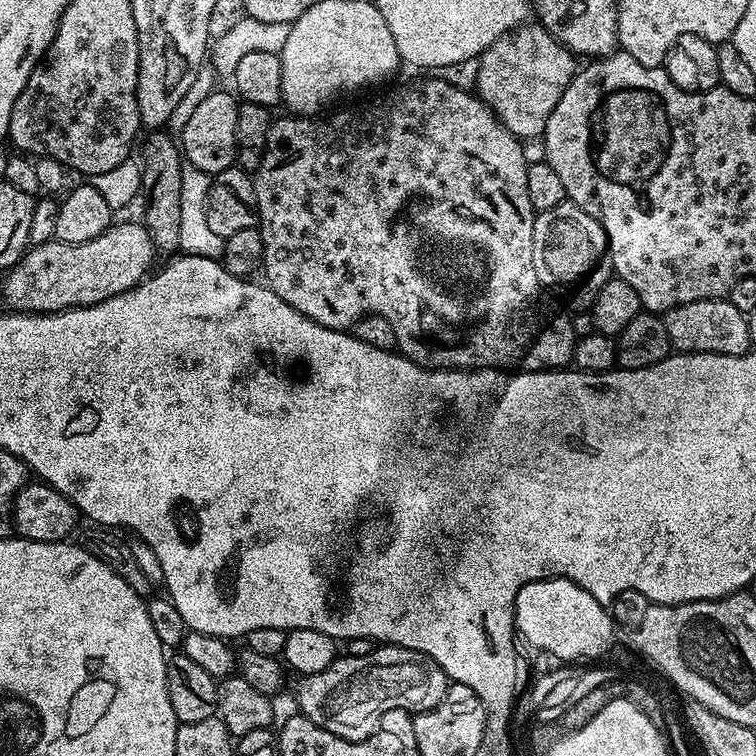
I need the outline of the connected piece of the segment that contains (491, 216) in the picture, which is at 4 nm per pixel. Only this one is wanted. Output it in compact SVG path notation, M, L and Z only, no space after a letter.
M412 80L409 84L398 85L393 92L365 108L352 108L333 116L284 114L281 120L280 117L273 119L268 127L264 156L254 173L256 218L264 247L263 279L267 288L274 290L286 306L294 306L298 314L306 314L306 318L327 328L348 330L364 316L386 318L386 322L394 326L396 348L423 368L499 368L522 372L563 369L571 361L578 337L567 315L551 312L540 301L546 292L538 274L534 274L532 235L536 213L526 194L530 160L524 157L525 145L502 127L479 96L468 92L448 80Z

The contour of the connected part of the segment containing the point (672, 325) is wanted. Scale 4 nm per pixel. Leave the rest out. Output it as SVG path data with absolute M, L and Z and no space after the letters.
M728 299L699 300L686 302L682 306L674 306L663 313L666 334L670 338L676 352L705 352L719 356L741 356L753 347L750 342L748 317L738 310Z

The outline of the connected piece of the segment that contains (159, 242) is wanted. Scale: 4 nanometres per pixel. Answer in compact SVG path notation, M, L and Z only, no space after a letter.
M156 130L144 144L138 155L140 165L140 192L148 199L144 208L142 223L144 229L152 236L152 245L157 253L172 252L179 249L179 226L181 225L182 193L182 149L167 131Z

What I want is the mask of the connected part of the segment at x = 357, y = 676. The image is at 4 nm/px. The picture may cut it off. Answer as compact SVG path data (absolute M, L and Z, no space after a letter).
M393 644L373 648L376 648L373 652L364 652L361 656L341 655L330 666L326 666L326 670L318 670L318 674L303 677L296 688L296 700L300 703L299 715L322 726L322 730L330 730L330 734L338 734L338 738L364 740L376 732L382 714L390 710L404 708L408 713L415 714L430 710L442 702L450 681L448 675L429 656Z

